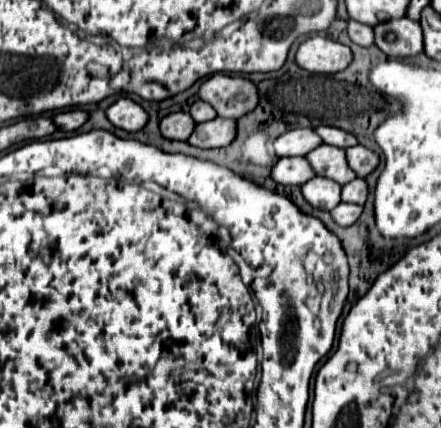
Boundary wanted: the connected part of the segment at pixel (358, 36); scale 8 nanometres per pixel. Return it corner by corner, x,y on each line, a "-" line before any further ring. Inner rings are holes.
349,21
349,37
353,43
361,45
361,47
371,47
375,43
373,39
373,27
369,25
363,25
363,23
357,23
357,21

